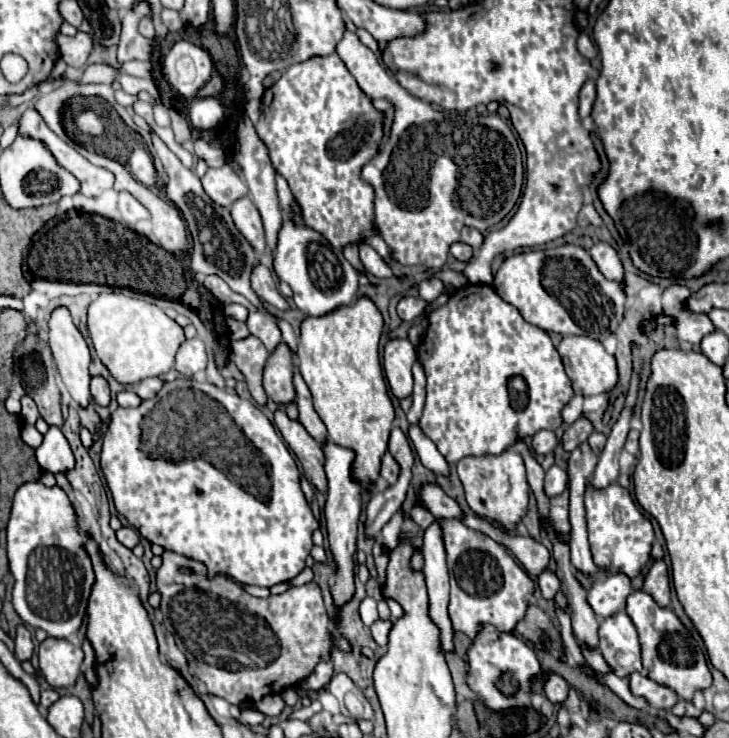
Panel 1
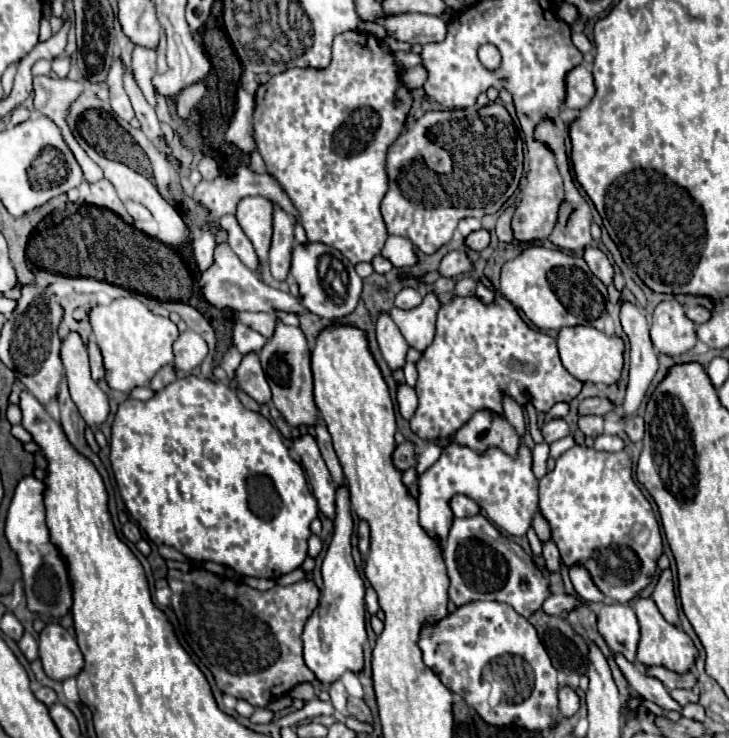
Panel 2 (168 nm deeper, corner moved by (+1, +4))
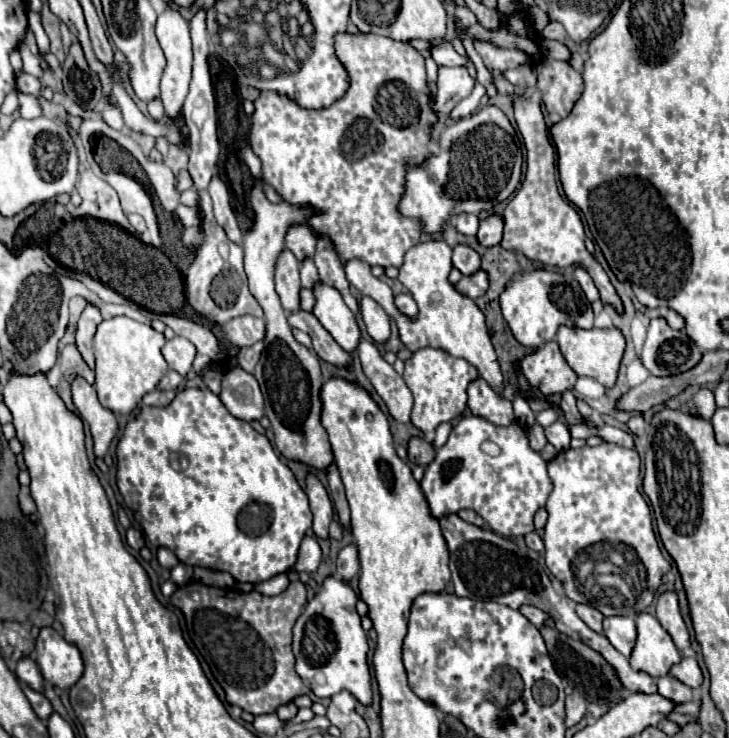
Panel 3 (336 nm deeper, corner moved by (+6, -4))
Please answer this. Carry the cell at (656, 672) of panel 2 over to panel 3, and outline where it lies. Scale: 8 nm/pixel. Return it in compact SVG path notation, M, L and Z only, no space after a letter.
M693 656L681 658L681 662L671 668L671 674L677 680L691 686L693 690L697 690L701 686L701 682L703 682L703 672L701 672L701 668L699 668L699 664L697 664L697 660Z

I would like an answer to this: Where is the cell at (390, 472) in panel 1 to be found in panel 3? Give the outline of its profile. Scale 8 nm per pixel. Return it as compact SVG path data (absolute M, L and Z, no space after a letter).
M419 436L409 440L407 452L409 452L409 460L413 460L415 464L421 464L421 466L427 466L435 458L433 444L427 442L425 438L419 438Z

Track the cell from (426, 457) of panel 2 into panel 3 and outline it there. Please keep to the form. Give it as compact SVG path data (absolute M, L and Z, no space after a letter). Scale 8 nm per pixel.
M447 422L447 424L441 424L441 426L437 428L437 432L435 432L435 438L433 438L433 446L435 446L435 448L441 448L441 446L447 442L451 428L453 428L453 426L451 426L449 422Z

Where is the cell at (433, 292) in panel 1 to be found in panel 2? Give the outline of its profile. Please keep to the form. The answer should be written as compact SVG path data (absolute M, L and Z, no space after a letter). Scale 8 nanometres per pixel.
M448 252L442 258L440 268L438 268L438 272L444 278L452 278L452 276L458 276L458 274L468 272L468 270L472 270L472 262L470 262L470 258L464 252Z

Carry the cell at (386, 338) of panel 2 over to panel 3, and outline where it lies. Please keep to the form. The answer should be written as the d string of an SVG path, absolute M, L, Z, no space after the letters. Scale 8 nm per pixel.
M361 296L359 310L361 310L361 318L363 318L365 326L367 326L369 336L373 340L377 340L379 344L383 344L391 334L389 316L385 314L385 310L375 300L371 300L369 296Z

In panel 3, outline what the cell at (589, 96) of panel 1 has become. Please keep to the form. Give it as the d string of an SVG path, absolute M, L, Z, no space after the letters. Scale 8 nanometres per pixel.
M545 60L545 62L541 62L537 66L537 88L543 94L543 104L545 104L547 112L565 118L571 112L571 108L575 106L575 102L579 100L581 92L583 92L583 78L567 62L561 62L561 60Z

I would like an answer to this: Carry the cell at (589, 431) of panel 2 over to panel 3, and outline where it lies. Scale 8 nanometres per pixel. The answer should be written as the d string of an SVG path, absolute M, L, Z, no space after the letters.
M571 390L563 392L561 394L561 408L563 408L563 416L569 424L575 424L575 422L583 422L581 420L581 414L577 412L577 406L575 406L575 396Z

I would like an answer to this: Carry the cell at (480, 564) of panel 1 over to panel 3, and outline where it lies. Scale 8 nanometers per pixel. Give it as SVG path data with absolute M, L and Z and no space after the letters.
M457 514L441 516L439 522L441 522L443 536L447 540L449 552L451 552L451 574L453 574L453 584L455 584L457 596L467 596L473 600L493 600L493 602L505 604L509 608L515 608L515 610L521 604L537 606L555 620L555 626L559 632L571 636L573 640L581 640L587 646L591 646L593 650L597 650L599 654L603 654L603 658L617 670L617 676L627 690L645 692L645 694L657 692L657 684L653 682L653 678L645 672L635 672L629 666L627 658L619 650L615 650L613 644L605 636L593 632L577 616L573 602L569 602L565 596L561 596L553 588L553 582L551 582L545 566L541 566L531 556L521 554L513 540L499 536L497 532L493 532L489 528L477 528L477 526L461 520Z

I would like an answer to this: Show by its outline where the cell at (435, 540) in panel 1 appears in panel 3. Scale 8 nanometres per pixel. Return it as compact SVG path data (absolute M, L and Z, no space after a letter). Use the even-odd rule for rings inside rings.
M465 414L453 426L449 440L437 450L435 460L427 466L421 488L435 518L470 508L493 532L515 538L535 530L533 514L545 506L553 484L547 474L547 462L529 446L525 426L519 422L497 426L483 416ZM485 442L495 444L499 452L485 452Z

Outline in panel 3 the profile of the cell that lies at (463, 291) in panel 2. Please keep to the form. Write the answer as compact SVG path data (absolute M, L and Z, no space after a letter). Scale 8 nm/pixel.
M477 270L475 274L471 276L463 276L459 282L457 282L457 290L469 298L479 298L487 292L489 288L489 278L487 278L487 272L485 270Z

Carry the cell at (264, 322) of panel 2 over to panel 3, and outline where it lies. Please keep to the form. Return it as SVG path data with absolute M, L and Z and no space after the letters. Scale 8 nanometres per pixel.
M239 316L223 326L227 340L233 346L251 346L265 338L265 320L255 316Z

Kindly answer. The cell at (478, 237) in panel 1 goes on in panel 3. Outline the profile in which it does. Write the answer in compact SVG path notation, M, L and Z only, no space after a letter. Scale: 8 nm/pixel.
M459 214L457 216L457 230L461 234L467 234L467 236L475 236L477 234L477 228L479 228L479 218L477 214Z

